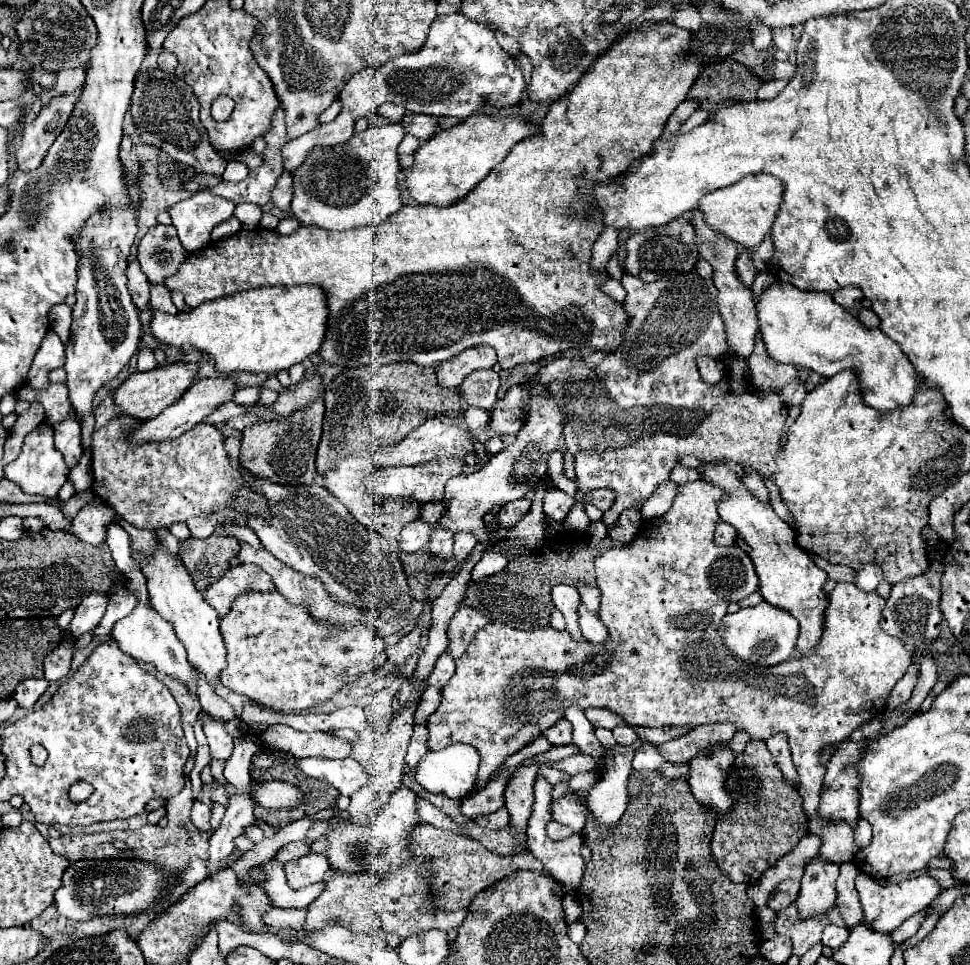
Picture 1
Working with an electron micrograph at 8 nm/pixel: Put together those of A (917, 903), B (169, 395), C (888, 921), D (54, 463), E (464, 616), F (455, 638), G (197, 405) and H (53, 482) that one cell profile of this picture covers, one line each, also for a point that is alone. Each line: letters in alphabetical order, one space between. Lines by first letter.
A C
B
D H
E F
G

